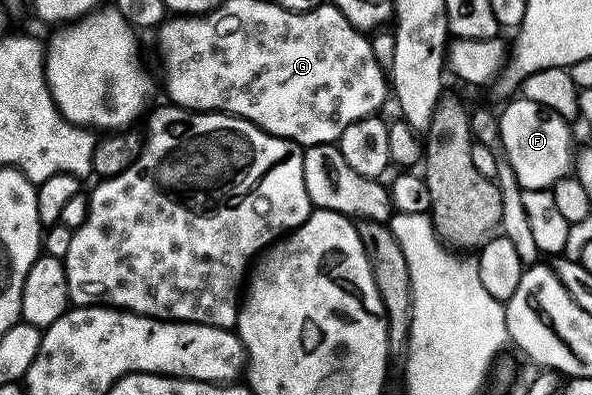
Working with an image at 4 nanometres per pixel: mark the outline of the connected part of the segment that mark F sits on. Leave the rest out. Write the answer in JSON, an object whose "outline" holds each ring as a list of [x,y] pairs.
{"outline":[[[515,97],[503,112],[498,112],[499,141],[505,162],[511,166],[523,191],[545,191],[572,174],[576,148],[571,148],[571,127],[568,120],[541,104],[524,97]]]}

